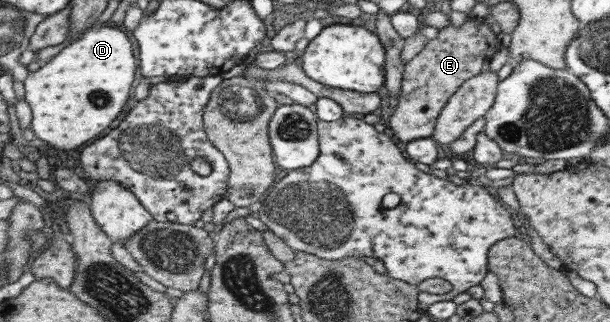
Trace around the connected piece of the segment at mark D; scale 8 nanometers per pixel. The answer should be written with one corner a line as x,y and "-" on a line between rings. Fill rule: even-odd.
108,25
90,27
23,80
23,99
32,110
35,137
61,153
98,136
126,104
136,69
132,44
124,32

